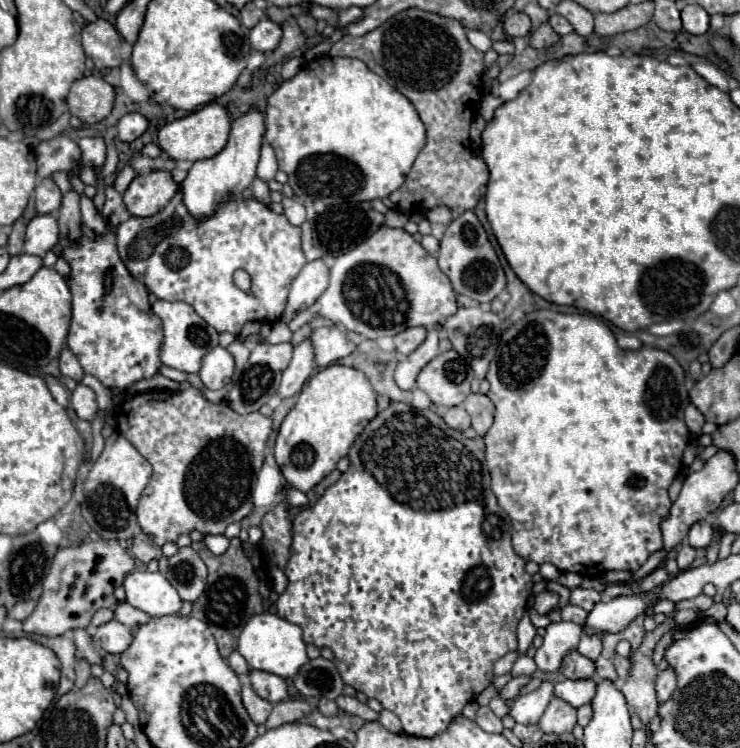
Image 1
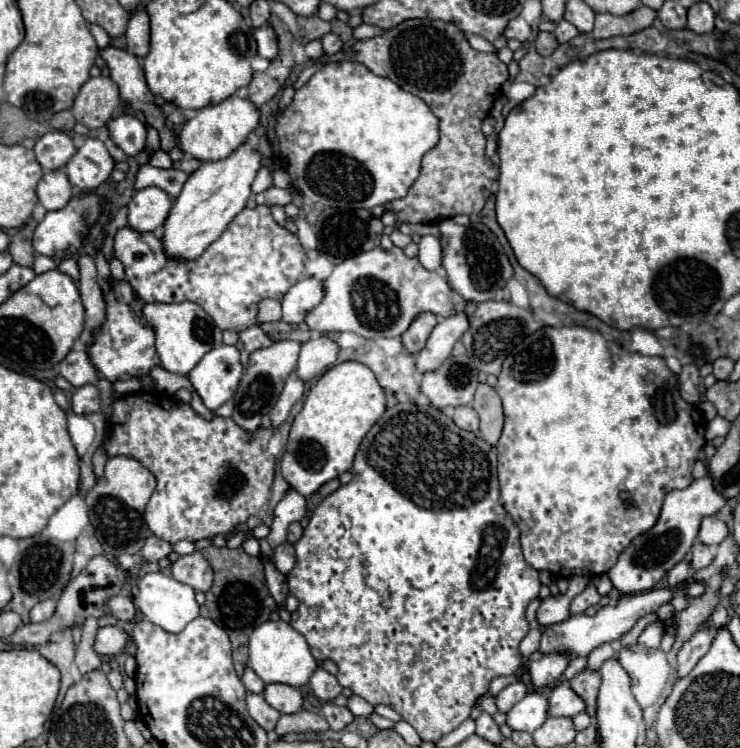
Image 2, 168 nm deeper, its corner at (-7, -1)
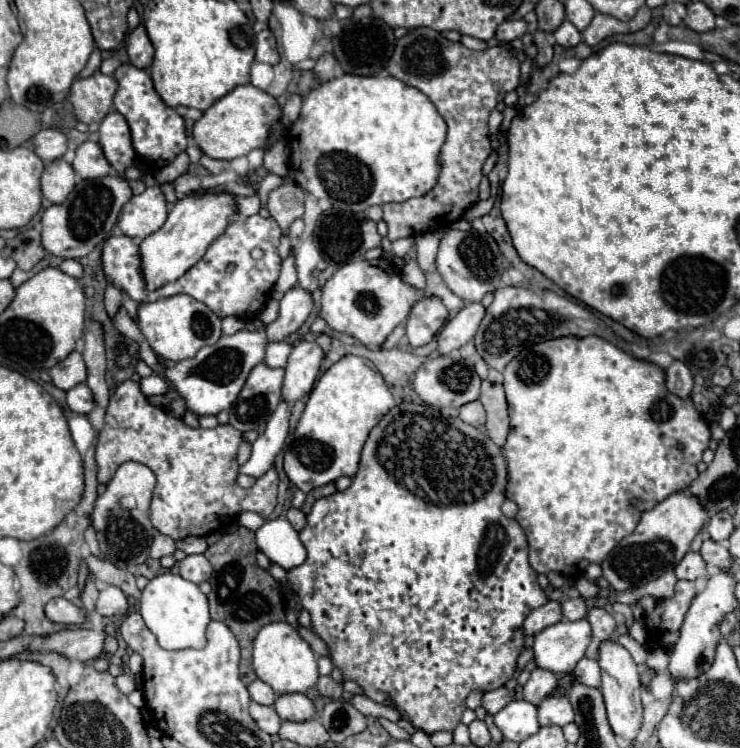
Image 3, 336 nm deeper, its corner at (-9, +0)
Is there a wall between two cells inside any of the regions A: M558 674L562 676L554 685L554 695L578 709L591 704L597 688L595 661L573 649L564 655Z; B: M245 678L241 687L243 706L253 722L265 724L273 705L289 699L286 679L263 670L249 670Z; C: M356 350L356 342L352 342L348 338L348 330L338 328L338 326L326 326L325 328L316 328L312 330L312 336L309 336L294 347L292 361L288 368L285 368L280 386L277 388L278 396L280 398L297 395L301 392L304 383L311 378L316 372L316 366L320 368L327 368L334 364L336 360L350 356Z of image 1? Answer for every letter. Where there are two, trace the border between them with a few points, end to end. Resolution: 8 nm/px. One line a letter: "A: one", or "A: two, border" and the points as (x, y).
A: two, border (562, 677), (571, 679), (595, 677)
B: two, border (245, 679), (261, 697), (273, 704)
C: two, border (309, 337), (314, 355), (313, 360), (316, 365)

